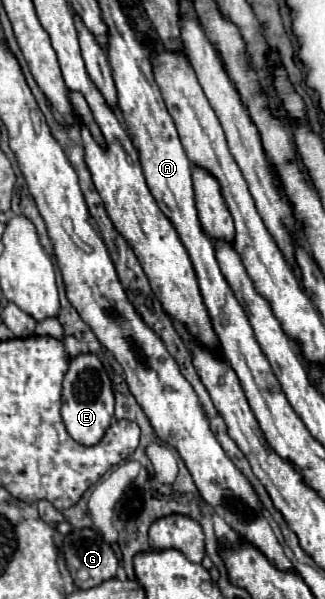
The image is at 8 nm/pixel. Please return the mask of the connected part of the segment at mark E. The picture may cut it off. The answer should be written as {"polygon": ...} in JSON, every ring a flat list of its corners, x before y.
{"polygon":[[83,352,83,354,71,358,69,370,63,380,61,396,63,396,61,398,63,400,61,416,63,416,63,424,65,424,67,432,71,434,71,438,85,446,97,444,111,424,113,406,115,406,111,380,109,380,109,374,105,372,103,362,91,352]]}

